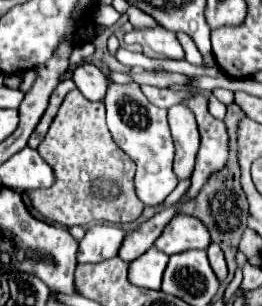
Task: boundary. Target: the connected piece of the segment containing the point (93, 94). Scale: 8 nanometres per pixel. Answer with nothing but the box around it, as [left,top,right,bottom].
[72,63,108,101]

